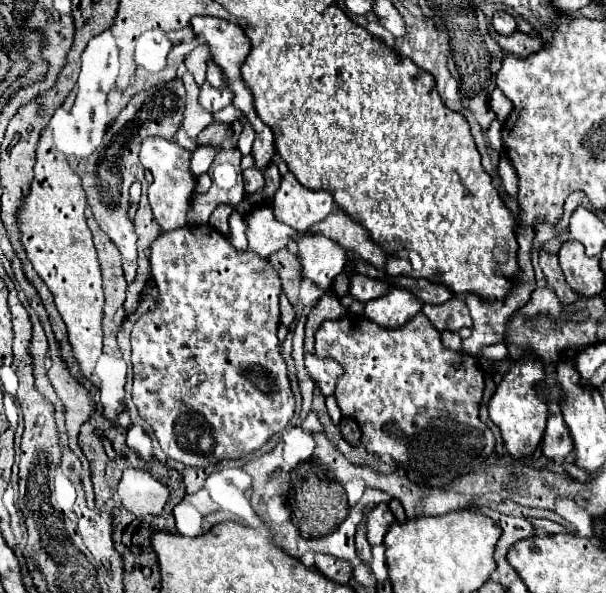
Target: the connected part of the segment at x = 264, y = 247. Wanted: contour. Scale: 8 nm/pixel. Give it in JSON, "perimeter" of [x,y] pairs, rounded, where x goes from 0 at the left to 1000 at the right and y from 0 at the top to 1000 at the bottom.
{"perimeter":[[[444,344],[417,351],[411,361],[401,364],[401,374],[408,384],[404,395],[411,405],[411,418],[431,435],[444,435],[444,428],[470,418],[477,401],[487,395],[477,381],[454,374]]]}

